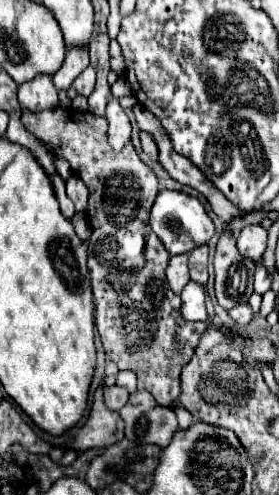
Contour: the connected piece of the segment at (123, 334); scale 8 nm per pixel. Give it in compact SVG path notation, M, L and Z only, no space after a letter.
M50 109L50 111L24 111L24 127L44 141L56 157L66 157L72 173L84 181L90 191L86 215L92 223L92 237L88 241L88 269L92 279L92 291L96 301L96 327L106 349L106 359L114 361L118 369L132 369L138 375L138 389L150 391L160 405L174 405L180 395L180 373L184 365L192 359L194 349L206 329L206 323L188 323L180 313L180 297L172 293L164 271L150 271L158 267L168 267L170 255L148 227L148 211L158 195L158 179L154 171L138 157L132 143L128 143L120 153L114 153L108 143L108 121L106 117L92 115L90 111L78 113L74 109Z

